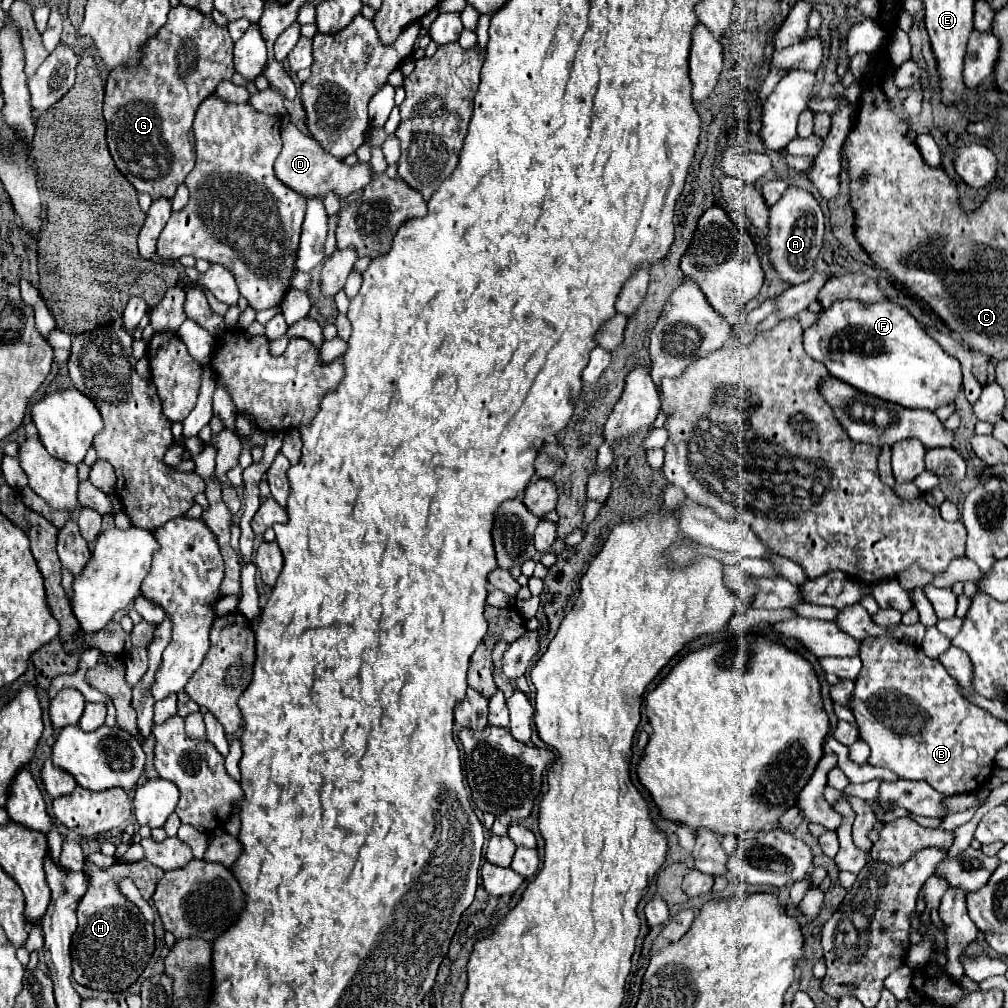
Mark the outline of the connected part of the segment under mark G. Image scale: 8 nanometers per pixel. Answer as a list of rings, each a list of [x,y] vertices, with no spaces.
[[[175,6],[169,12],[167,24],[145,42],[141,52],[141,60],[133,70],[117,66],[109,72],[103,102],[103,116],[107,122],[107,144],[117,170],[129,180],[129,184],[137,192],[147,192],[153,200],[173,198],[177,186],[183,184],[185,176],[193,170],[195,164],[195,148],[191,134],[195,112],[199,104],[215,92],[219,82],[231,80],[235,74],[233,40],[229,40],[227,28],[217,26],[211,16],[203,16],[195,8]]]

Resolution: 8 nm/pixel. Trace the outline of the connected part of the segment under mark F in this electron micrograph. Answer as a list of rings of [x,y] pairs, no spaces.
[[[841,300],[823,310],[819,320],[803,332],[805,352],[825,364],[831,376],[853,388],[901,404],[903,408],[927,408],[951,404],[961,388],[961,364],[949,356],[917,320],[893,302],[861,304]]]

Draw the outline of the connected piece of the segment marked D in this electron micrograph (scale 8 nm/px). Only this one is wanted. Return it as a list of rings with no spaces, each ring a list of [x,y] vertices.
[[[289,124],[281,132],[281,136],[283,136],[283,150],[275,160],[275,176],[297,194],[305,198],[325,198],[329,192],[335,192],[343,200],[345,196],[363,190],[371,182],[371,174],[373,174],[371,164],[359,162],[355,166],[347,166],[345,162],[323,152],[323,148],[313,138],[297,130],[293,124]]]

